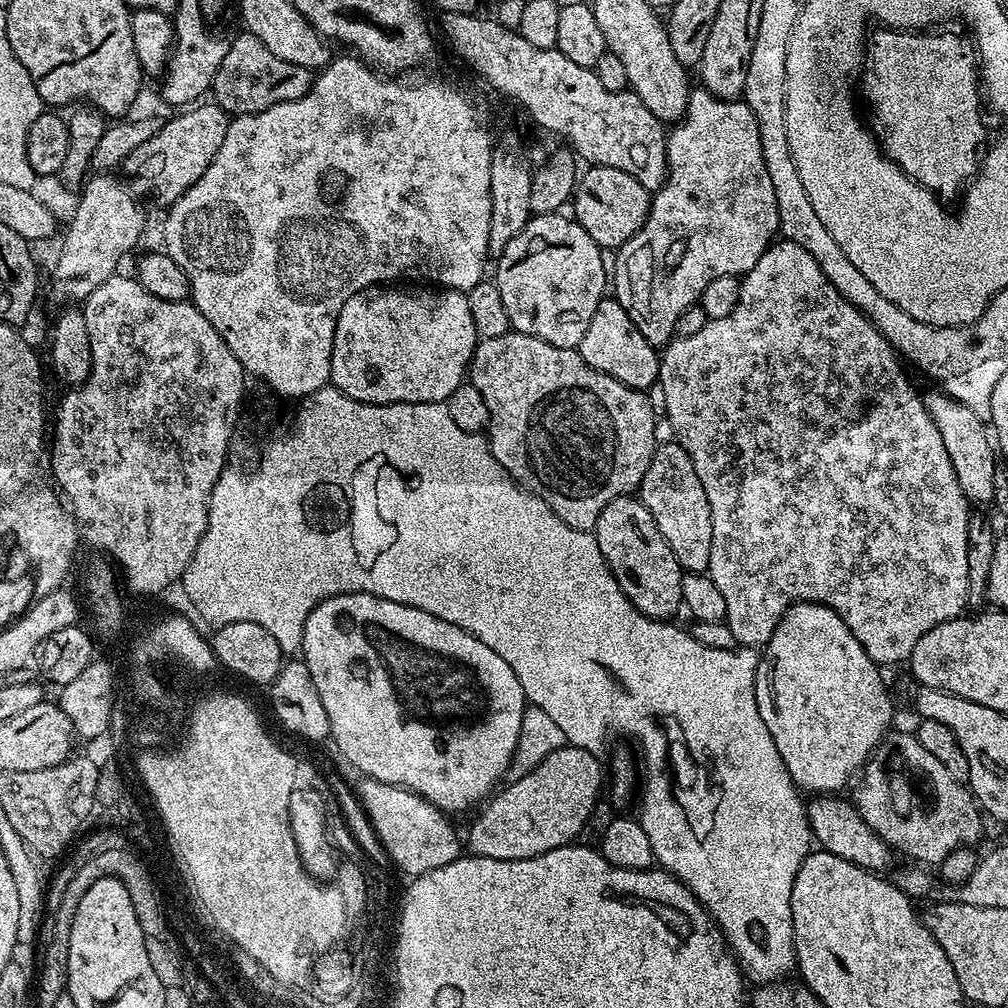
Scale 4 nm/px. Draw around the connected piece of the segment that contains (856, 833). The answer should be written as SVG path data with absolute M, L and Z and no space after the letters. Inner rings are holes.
M820 794L807 801L808 821L812 827L812 839L823 851L834 854L838 858L846 858L846 862L854 862L859 868L877 874L887 873L887 868L892 864L894 850L858 814L858 810L851 803L836 800L835 795Z

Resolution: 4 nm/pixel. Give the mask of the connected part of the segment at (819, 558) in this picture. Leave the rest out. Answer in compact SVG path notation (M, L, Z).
M787 238L777 239L769 244L768 249L762 254L762 258L758 258L758 262L754 262L751 270L744 273L740 280L738 306L734 306L734 310L730 310L730 314L724 318L709 320L706 326L702 326L702 330L698 330L698 334L690 334L690 338L676 336L669 340L663 349L660 356L658 389L660 388L661 394L664 395L664 408L668 411L668 420L672 423L673 434L676 435L673 436L675 443L681 444L686 450L686 454L690 454L690 462L694 462L694 474L698 474L699 480L702 481L702 490L706 490L706 498L710 502L712 537L710 538L710 566L706 575L712 579L714 586L718 586L722 598L726 598L724 620L730 626L737 645L759 649L767 644L768 639L774 634L782 614L792 604L801 602L825 604L830 606L830 610L834 610L834 614L838 614L838 618L842 618L842 622L846 622L846 626L850 626L850 634L854 634L854 638L858 638L858 642L862 642L862 650L866 650L866 654L870 654L873 662L878 666L885 666L884 664L896 664L899 660L907 661L912 655L914 646L918 646L918 638L922 638L922 634L926 634L926 630L934 630L934 626L952 620L965 611L968 602L966 530L968 529L970 505L968 499L962 494L962 486L958 486L958 478L954 478L954 466L950 466L950 454L946 454L946 445L942 442L942 434L938 434L938 426L934 426L934 418L930 418L930 414L926 410L921 389L916 389L908 381L907 371L909 372L909 369L906 367L905 361L901 359L890 341L868 321L868 317L859 308L846 302L846 298L842 298L842 294L838 294L838 290L834 290L834 286L828 281L826 274L822 274L822 266L818 266L818 262L814 262L814 258L810 258L810 253L807 250L802 250L802 246L798 246L798 242Z

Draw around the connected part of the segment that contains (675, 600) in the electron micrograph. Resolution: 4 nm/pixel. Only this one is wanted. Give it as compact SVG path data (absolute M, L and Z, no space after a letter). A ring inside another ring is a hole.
M630 495L606 502L602 514L598 514L594 535L598 550L602 550L602 558L606 558L606 566L610 566L622 594L626 594L642 614L655 620L671 621L675 617L672 615L681 611L682 578L686 573L642 501Z

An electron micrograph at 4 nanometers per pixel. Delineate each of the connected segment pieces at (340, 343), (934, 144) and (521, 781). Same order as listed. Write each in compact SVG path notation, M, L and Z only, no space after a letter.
M373 286L363 288L358 294L346 298L346 306L338 314L338 322L334 330L334 346L330 358L331 387L342 390L350 398L367 404L442 404L447 401L460 384L465 383L469 364L472 363L472 352L476 349L478 337L474 330L474 318L470 318L470 302L463 292L452 288L431 292L428 286Z
M879 28L876 32L874 37L874 48L872 48L872 64L870 64L870 72L867 72L865 76L861 79L860 86L862 89L862 96L863 96L863 88L864 88L864 96L868 100L868 104L870 106L870 118L868 117L868 124L869 127L872 129L873 133L875 134L877 141L879 142L880 146L883 148L884 153L886 156L890 157L890 159L895 162L908 176L914 177L915 180L923 185L924 188L930 189L932 192L935 192L937 196L941 199L947 200L947 198L952 198L956 194L959 195L960 189L975 175L975 172L978 168L978 152L976 156L976 148L981 144L981 146L985 143L985 136L986 136L986 128L984 126L984 122L982 120L982 96L980 93L980 79L979 79L979 71L978 71L978 53L975 49L975 45L973 41L969 37L962 37L962 36L952 36L950 34L934 34L935 32L911 32L908 30L897 30L893 28Z
M571 746L542 758L530 774L512 780L509 788L501 787L475 813L476 821L469 826L468 836L466 832L467 851L482 858L529 860L573 843L591 818L600 783L606 780L605 773L600 773L600 759L597 753Z

